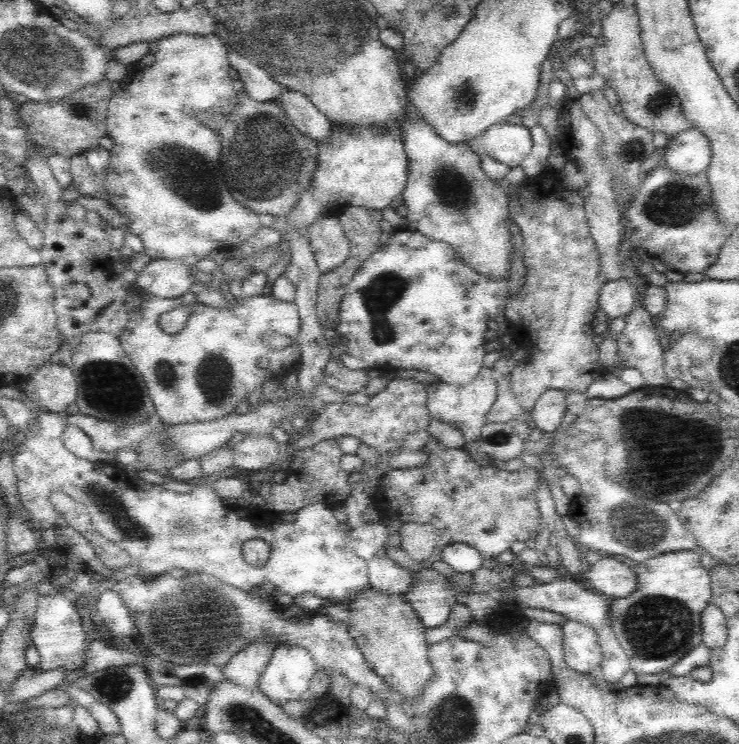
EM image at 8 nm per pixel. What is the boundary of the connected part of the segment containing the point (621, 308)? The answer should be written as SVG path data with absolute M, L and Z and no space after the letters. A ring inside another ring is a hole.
M626 278L608 282L598 296L600 310L612 320L626 318L638 300L640 300L640 294L638 294L636 286L632 282L628 282Z

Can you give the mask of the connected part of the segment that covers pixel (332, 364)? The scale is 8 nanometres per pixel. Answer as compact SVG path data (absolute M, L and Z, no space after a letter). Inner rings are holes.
M330 358L324 366L324 384L346 394L360 392L368 380L368 370L348 370L342 360L336 362Z

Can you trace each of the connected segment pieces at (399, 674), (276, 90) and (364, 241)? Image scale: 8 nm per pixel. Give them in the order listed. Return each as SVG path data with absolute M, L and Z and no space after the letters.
M368 586L352 602L346 624L352 638L364 652L366 664L372 668L372 672L376 672L376 676L380 676L398 692L398 696L406 700L414 700L416 696L420 696L426 682L436 672L432 670L428 658L428 642L424 636L426 626L422 624L420 616L412 610L406 596L384 596Z
M228 52L228 62L230 62L232 72L242 80L244 94L250 100L274 102L274 100L284 100L284 96L288 94L288 90L282 88L264 68L256 66L248 58L236 52Z
M348 206L344 208L338 216L336 216L346 232L346 238L350 240L350 254L348 258L344 260L344 264L332 272L326 272L320 276L320 288L318 288L318 318L320 318L320 324L322 328L326 328L330 334L336 330L338 322L340 322L340 306L342 306L342 300L344 300L344 294L346 294L346 286L348 282L352 280L352 276L356 274L356 270L360 270L362 262L368 260L382 244L378 242L380 234L382 234L382 228L380 228L380 222L384 220L382 218L382 210L370 210L370 208L364 208L364 206Z

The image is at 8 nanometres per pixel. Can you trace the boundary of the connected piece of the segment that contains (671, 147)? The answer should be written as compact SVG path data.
M696 128L676 134L668 140L664 164L674 172L682 174L698 174L708 170L712 162L712 146L710 140Z

